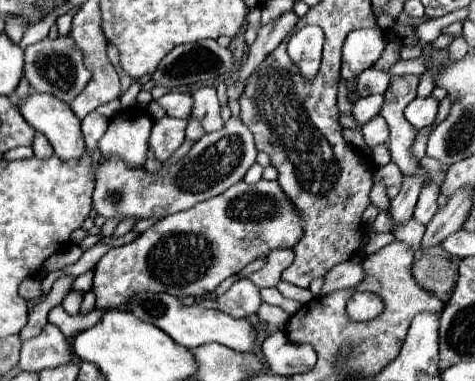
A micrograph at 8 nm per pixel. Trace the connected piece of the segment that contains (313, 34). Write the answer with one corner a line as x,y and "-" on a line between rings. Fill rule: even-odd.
310,25
296,31
288,41
288,55
300,67
306,79
312,79
318,73
324,39
323,30
316,25

